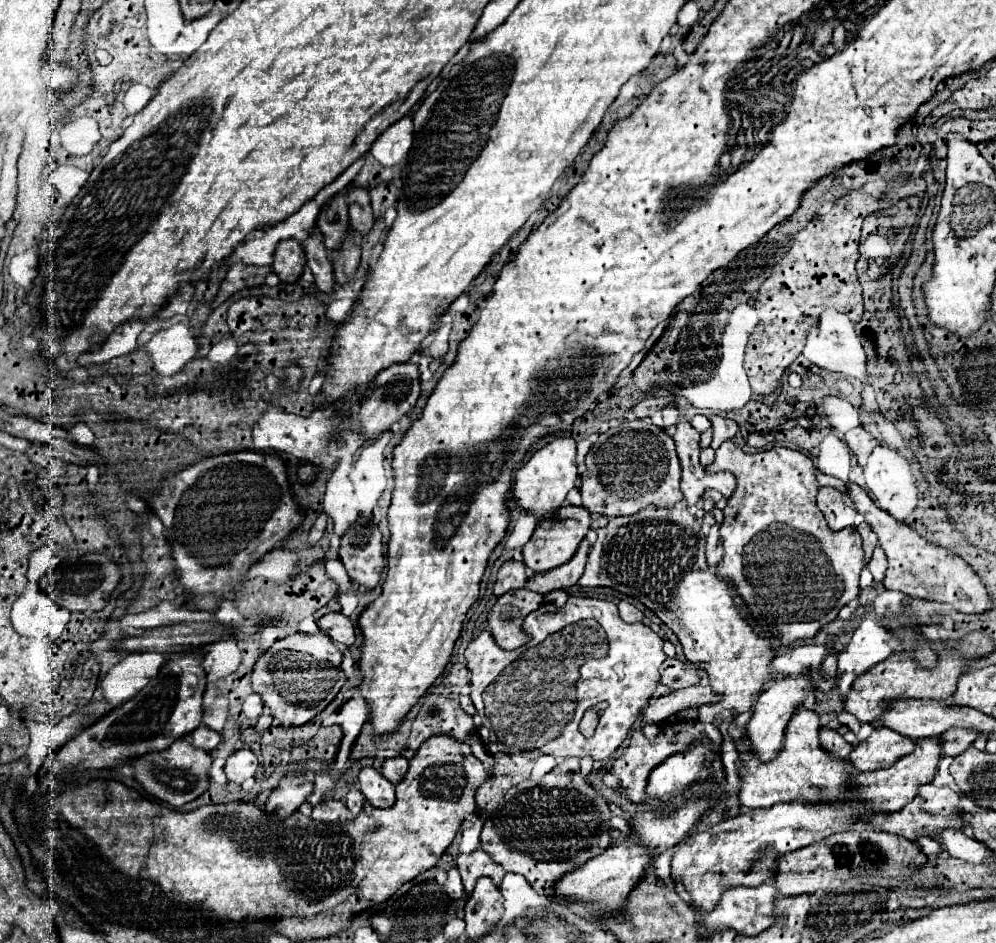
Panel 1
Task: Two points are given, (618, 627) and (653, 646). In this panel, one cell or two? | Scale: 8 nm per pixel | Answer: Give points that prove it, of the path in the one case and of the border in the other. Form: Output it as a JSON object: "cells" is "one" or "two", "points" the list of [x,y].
{"cells":"one","points":[[638,637]]}

